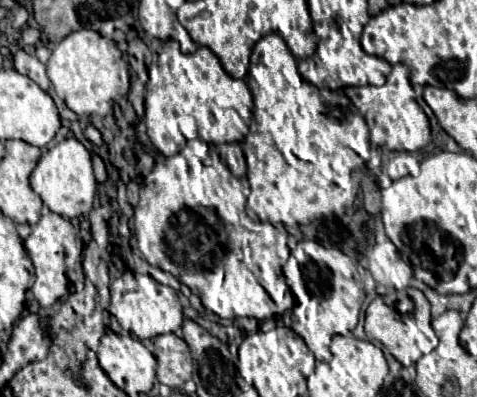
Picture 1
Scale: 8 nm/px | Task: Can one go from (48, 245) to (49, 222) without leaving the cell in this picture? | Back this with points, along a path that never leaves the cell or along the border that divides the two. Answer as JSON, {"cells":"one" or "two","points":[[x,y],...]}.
{"cells":"one","points":[[49,234]]}

